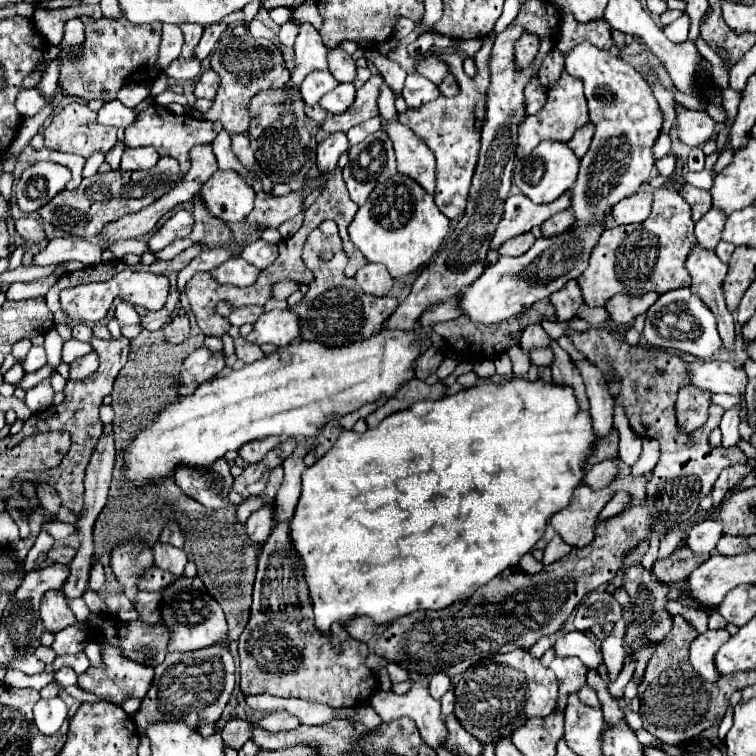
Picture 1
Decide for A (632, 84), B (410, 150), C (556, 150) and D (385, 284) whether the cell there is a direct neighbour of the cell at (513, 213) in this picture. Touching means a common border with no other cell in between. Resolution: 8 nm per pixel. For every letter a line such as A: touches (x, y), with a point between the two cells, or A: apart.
A: touches (570, 198)
B: apart
C: touches (545, 202)
D: apart

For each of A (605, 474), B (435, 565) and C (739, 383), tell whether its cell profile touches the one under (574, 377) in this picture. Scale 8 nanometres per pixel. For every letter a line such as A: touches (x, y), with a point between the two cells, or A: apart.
A: apart
B: touches (573, 393)
C: apart

